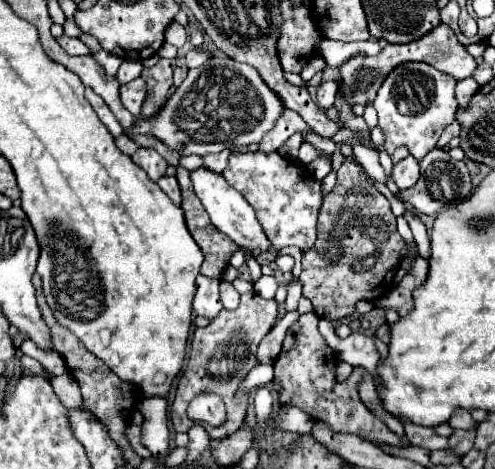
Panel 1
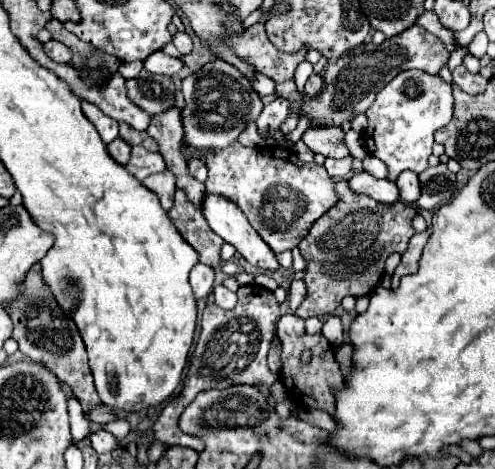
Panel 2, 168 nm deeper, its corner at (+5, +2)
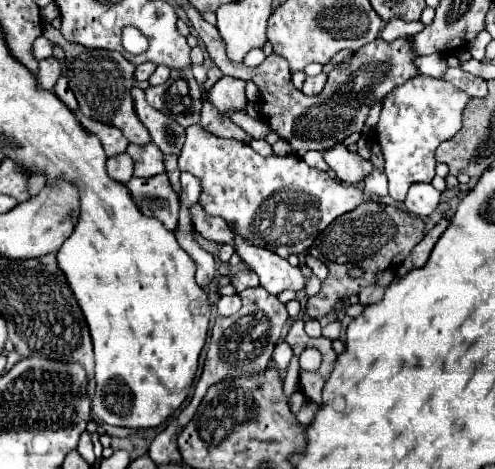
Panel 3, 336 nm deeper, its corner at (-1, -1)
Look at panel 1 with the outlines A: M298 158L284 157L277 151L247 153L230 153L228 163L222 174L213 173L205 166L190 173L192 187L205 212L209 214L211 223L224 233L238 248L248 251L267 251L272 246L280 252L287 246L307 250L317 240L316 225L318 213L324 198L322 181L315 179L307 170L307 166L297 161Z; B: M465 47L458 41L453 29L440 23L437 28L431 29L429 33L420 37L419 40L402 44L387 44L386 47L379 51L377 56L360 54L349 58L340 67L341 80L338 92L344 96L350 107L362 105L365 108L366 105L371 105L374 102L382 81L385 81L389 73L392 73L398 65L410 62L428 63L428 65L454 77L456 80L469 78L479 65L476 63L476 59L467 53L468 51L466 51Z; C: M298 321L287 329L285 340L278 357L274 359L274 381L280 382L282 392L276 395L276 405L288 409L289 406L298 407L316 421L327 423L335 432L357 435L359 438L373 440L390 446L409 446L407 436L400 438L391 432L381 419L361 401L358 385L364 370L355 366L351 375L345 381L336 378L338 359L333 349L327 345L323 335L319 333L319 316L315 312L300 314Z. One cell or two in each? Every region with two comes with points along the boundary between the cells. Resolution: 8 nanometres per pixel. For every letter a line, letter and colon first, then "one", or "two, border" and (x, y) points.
A: two, border (222, 174), (252, 208), (264, 235), (272, 245)
B: one
C: one

